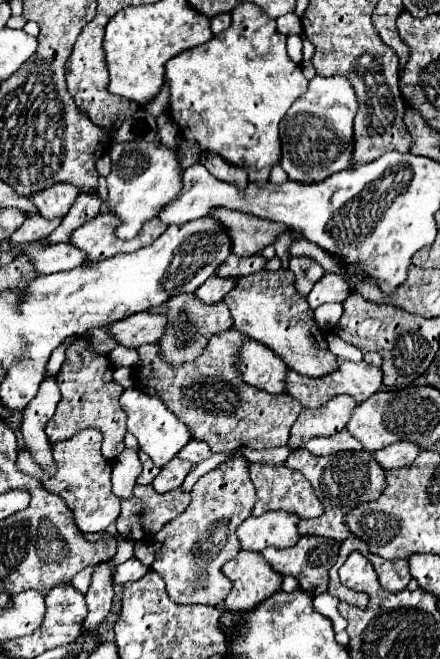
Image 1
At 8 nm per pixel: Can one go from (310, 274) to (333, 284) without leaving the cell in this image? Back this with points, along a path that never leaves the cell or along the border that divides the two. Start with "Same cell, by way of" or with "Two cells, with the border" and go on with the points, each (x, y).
Two cells, with the border (306, 298), (316, 285), (316, 282), (325, 273)

